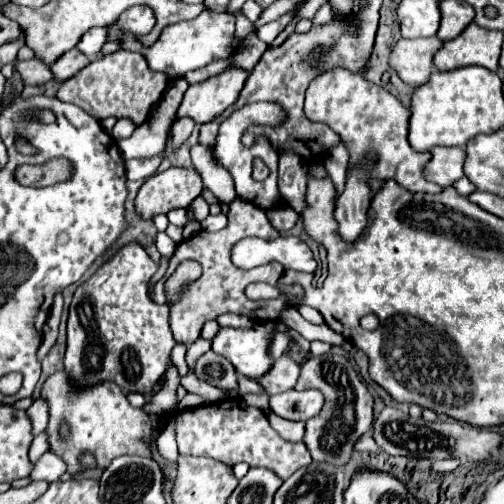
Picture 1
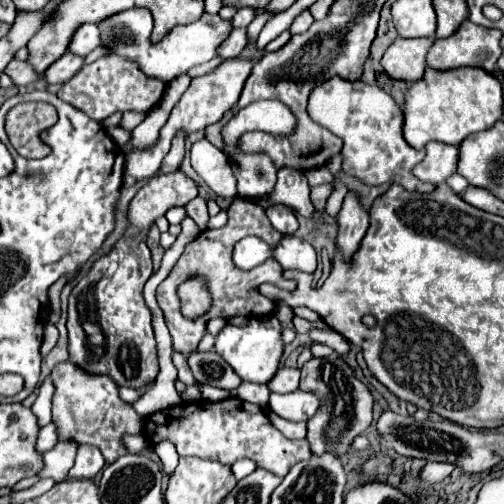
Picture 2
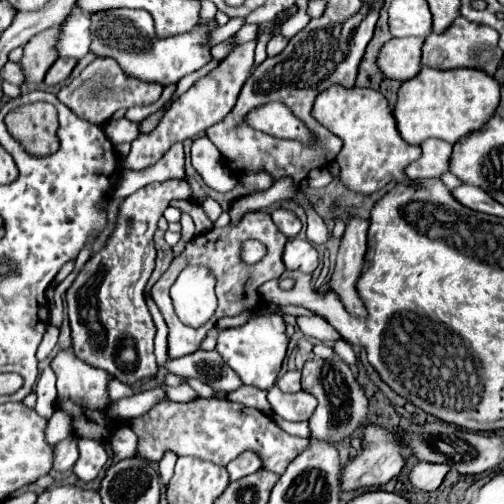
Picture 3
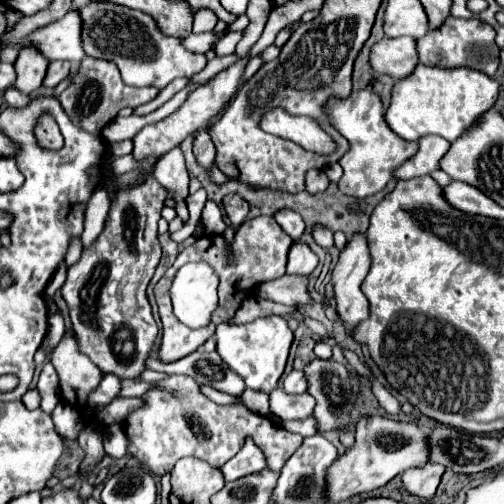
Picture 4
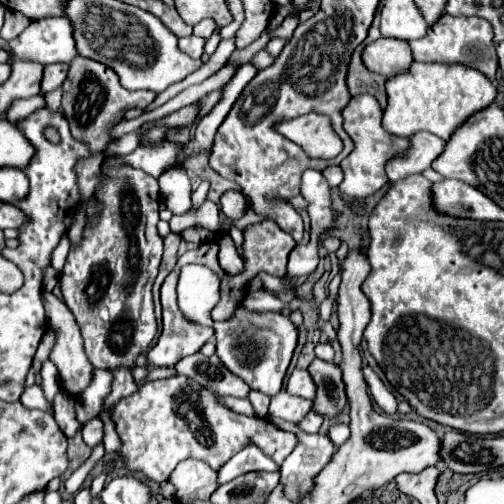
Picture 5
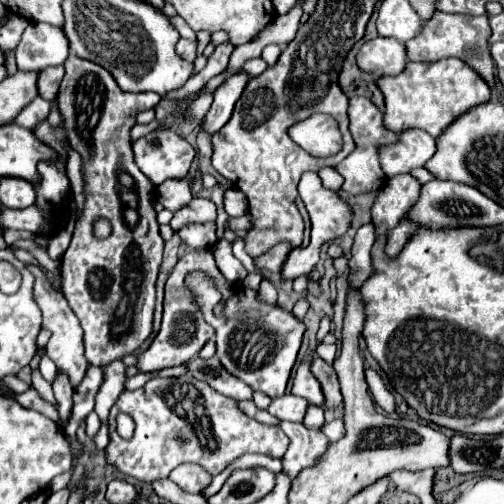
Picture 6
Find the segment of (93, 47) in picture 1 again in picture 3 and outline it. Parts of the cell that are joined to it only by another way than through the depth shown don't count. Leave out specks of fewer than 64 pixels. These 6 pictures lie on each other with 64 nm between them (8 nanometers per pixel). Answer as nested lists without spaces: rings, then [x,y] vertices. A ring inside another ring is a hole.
[[[72,16],[68,24],[64,24],[64,36],[60,36],[60,56],[68,58],[84,58],[90,52],[92,30],[88,16]]]

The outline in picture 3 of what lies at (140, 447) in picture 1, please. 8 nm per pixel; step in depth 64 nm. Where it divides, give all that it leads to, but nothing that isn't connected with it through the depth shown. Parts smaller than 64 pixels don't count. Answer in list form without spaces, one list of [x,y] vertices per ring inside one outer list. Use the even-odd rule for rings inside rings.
[[[72,347],[58,353],[50,366],[57,377],[56,408],[70,416],[74,434],[78,438],[90,438],[90,440],[100,442],[104,446],[104,450],[108,452],[108,458],[114,458],[114,452],[110,448],[110,440],[112,440],[112,434],[114,434],[114,428],[118,426],[118,422],[114,418],[110,418],[110,414],[108,414],[108,408],[112,404],[110,396],[108,396],[110,376],[104,370],[88,368],[88,364],[84,364],[82,360],[76,360]]]

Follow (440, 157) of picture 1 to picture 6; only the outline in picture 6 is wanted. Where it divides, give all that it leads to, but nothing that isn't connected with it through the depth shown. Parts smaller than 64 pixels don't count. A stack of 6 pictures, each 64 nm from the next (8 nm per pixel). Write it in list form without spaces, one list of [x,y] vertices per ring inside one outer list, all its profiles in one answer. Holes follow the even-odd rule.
[[[408,130],[400,134],[400,140],[388,148],[380,148],[382,170],[388,178],[408,174],[414,168],[422,168],[436,152],[436,138],[424,130]]]

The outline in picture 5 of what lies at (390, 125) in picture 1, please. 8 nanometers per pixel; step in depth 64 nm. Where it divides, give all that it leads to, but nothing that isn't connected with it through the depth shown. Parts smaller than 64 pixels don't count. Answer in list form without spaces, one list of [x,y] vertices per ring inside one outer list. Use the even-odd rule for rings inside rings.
[[[372,94],[352,96],[352,100],[342,110],[342,116],[344,116],[344,130],[352,138],[354,150],[340,162],[344,170],[344,180],[338,188],[352,198],[366,198],[378,192],[388,182],[388,176],[384,170],[386,162],[400,156],[400,152],[410,150],[412,142],[408,138],[394,136],[382,128],[382,108]]]

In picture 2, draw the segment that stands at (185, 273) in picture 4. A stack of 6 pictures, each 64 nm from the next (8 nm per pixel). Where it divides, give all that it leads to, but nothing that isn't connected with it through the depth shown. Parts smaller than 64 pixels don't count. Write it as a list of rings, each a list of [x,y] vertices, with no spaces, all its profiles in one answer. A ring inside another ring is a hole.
[[[188,278],[178,288],[180,302],[182,302],[182,314],[186,318],[196,318],[204,314],[210,308],[210,294],[200,278]]]

